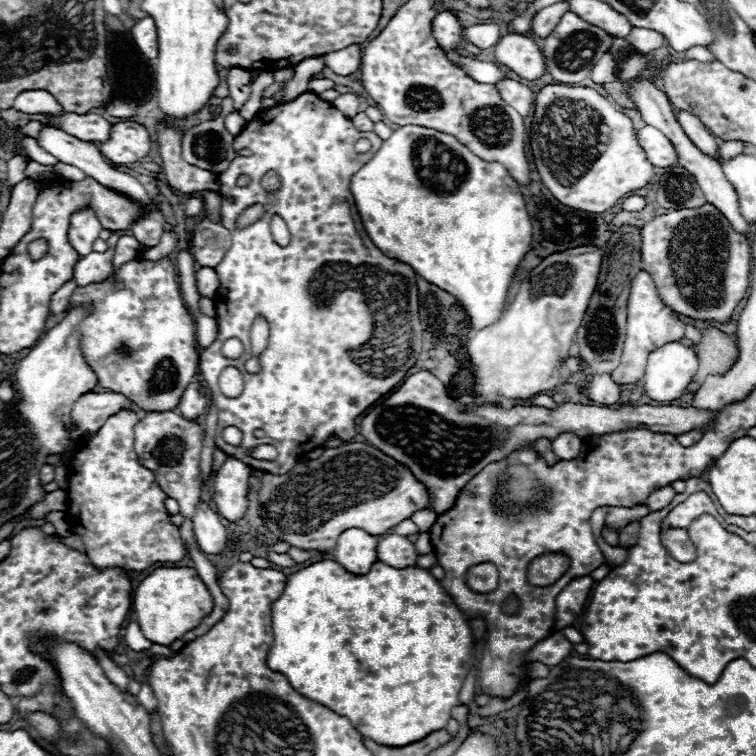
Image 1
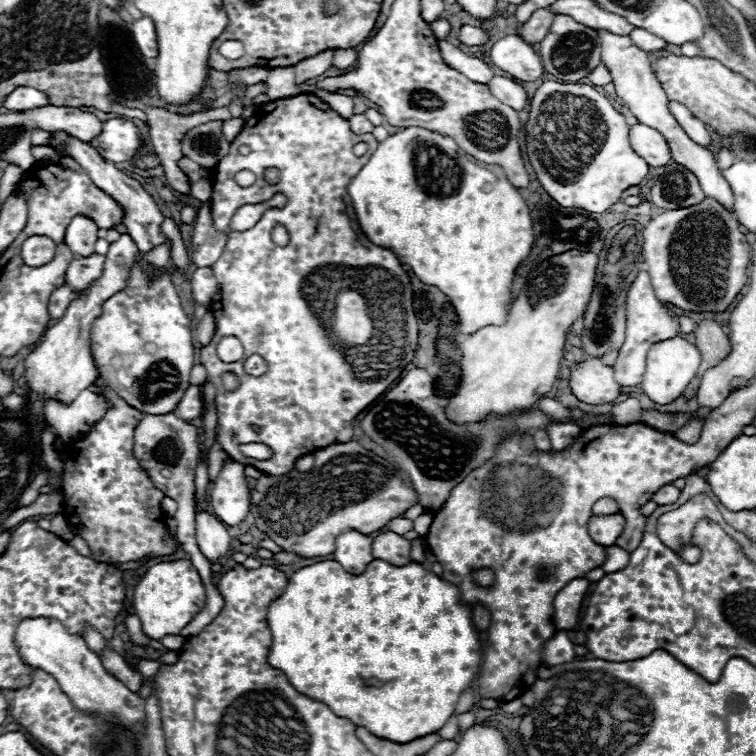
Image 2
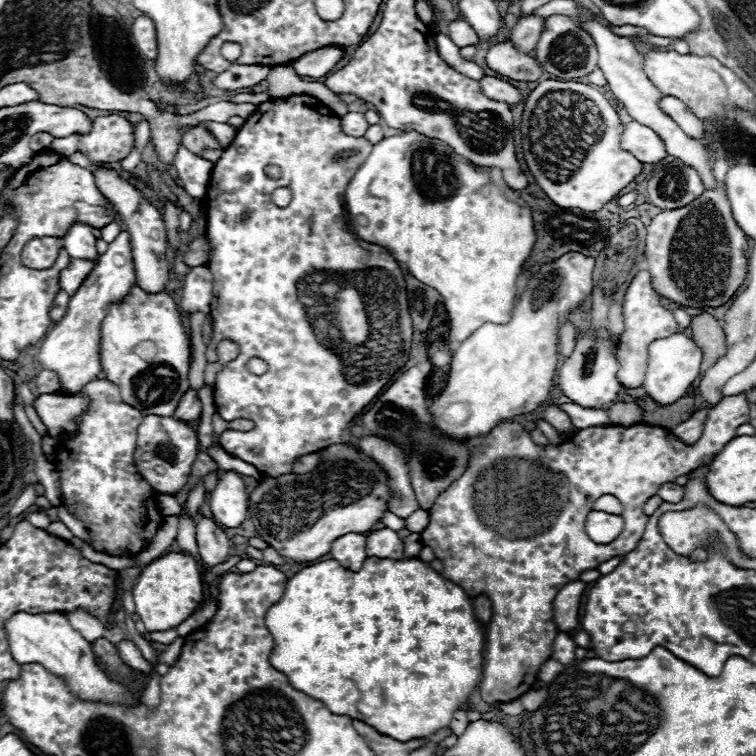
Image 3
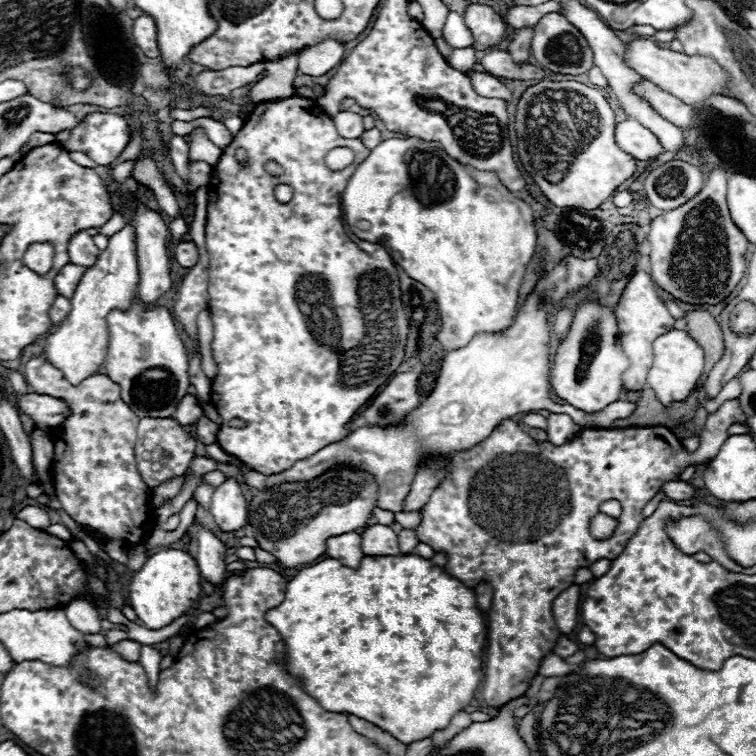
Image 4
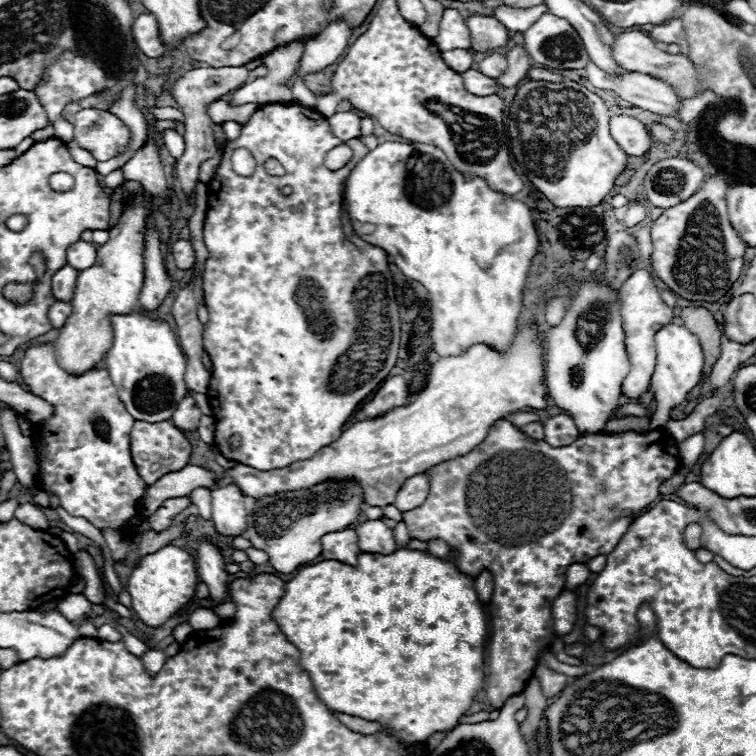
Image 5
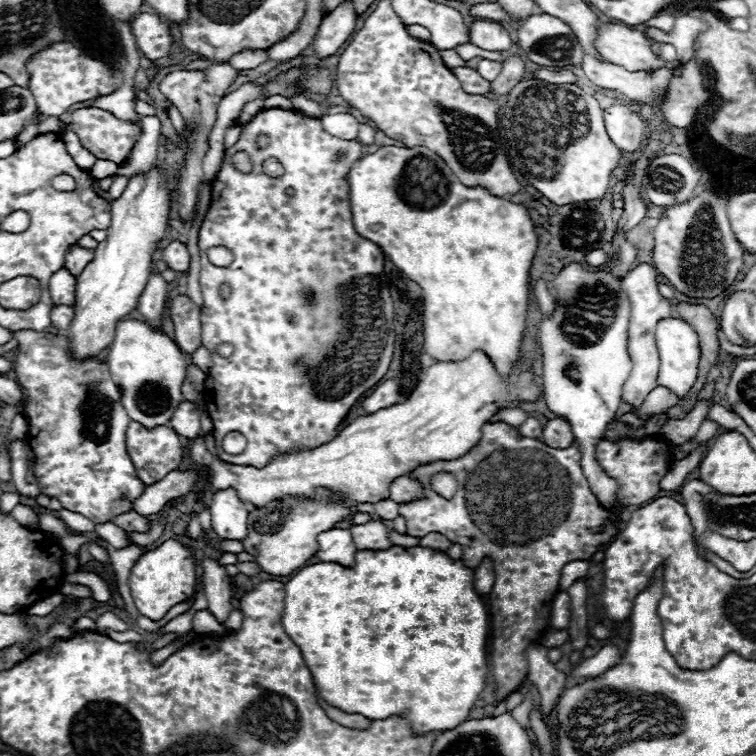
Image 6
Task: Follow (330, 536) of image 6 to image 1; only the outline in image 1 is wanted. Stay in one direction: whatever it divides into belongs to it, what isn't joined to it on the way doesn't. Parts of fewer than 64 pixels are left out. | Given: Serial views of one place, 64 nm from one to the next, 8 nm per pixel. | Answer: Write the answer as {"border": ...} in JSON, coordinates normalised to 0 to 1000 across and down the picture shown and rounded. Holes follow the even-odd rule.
{"border":[[[466,698],[458,701],[442,725],[442,741],[455,746],[466,759],[481,759],[500,743],[500,709],[492,709],[481,701]]]}

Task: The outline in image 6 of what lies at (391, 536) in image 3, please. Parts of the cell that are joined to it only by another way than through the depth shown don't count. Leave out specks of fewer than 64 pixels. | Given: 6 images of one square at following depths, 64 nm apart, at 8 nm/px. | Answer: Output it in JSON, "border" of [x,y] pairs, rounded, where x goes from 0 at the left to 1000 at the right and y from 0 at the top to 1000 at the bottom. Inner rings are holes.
{"border":[[[492,685],[484,693],[466,696],[463,704],[474,728],[511,728],[519,722],[513,701],[503,685]]]}

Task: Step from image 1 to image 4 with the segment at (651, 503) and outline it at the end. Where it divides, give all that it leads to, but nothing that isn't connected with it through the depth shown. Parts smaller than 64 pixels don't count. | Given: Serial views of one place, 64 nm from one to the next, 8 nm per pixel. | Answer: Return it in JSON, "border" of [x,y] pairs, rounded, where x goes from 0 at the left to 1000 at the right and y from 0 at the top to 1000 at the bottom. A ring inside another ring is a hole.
{"border":[[[881,638],[876,643],[876,651],[881,653],[881,659],[892,661],[892,664],[899,664],[899,661],[913,661],[921,656],[921,646],[915,640],[907,640],[907,638]]]}

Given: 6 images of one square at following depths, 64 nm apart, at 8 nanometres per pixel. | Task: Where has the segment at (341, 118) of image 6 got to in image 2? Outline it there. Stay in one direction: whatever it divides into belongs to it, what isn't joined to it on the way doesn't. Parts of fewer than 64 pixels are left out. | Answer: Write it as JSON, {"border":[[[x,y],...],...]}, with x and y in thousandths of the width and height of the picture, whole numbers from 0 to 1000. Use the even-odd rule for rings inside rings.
{"border":[[[468,151],[460,156],[460,161],[466,164],[466,175],[471,175],[471,177],[484,177],[484,175],[492,175],[492,169],[495,169],[481,151]]]}

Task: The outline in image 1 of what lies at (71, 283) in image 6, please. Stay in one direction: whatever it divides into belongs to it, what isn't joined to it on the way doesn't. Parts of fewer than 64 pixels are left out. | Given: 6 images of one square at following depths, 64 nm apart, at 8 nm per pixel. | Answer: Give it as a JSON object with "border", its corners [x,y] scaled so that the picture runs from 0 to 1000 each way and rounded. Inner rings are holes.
{"border":[[[148,307],[142,317],[143,331],[140,333],[119,333],[116,339],[108,339],[98,354],[98,373],[106,376],[122,376],[122,370],[140,370],[148,362],[148,339],[151,325],[157,312]]]}

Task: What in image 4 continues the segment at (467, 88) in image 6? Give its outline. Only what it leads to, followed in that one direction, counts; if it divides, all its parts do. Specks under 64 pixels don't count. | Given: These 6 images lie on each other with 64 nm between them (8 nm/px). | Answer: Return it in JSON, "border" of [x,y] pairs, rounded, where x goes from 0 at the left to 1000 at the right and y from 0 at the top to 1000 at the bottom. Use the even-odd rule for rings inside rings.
{"border":[[[627,95],[622,98],[622,106],[624,106],[624,114],[630,116],[630,122],[635,127],[643,127],[643,130],[664,130],[664,132],[677,132],[677,122],[669,116],[669,111],[656,103],[656,101],[648,101],[648,98],[640,98],[640,95]]]}

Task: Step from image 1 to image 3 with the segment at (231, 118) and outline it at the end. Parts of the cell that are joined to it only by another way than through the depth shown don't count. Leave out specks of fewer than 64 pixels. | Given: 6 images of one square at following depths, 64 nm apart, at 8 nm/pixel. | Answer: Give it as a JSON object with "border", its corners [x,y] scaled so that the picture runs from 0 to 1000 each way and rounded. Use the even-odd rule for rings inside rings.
{"border":[[[267,161],[265,167],[272,167],[286,180],[286,185],[291,185],[291,190],[296,190],[296,193],[304,193],[315,175],[310,167],[294,164],[294,161]]]}

